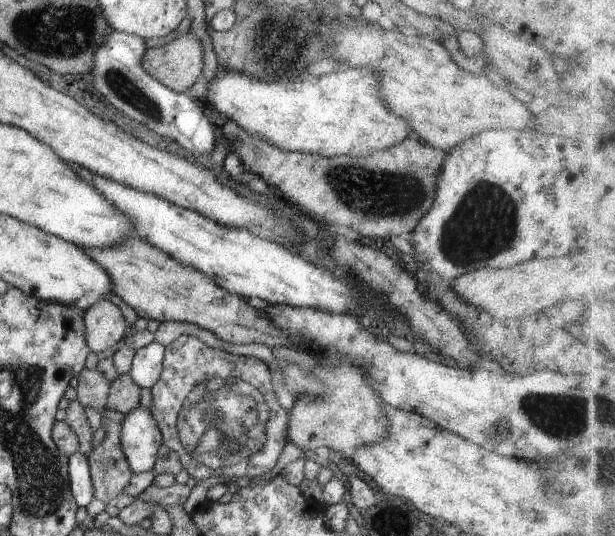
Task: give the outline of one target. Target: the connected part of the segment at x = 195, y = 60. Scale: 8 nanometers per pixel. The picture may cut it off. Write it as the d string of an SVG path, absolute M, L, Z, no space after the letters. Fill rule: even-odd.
M194 32L173 39L157 48L147 48L142 68L160 84L177 93L185 93L202 78L204 46Z

